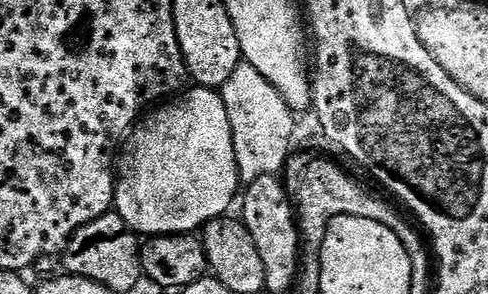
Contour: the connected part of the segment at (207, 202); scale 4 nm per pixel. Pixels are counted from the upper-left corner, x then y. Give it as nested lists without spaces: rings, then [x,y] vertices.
[[[194,86],[181,96],[151,110],[154,111],[150,115],[147,113],[135,125],[121,147],[120,157],[116,162],[113,209],[139,236],[201,231],[212,219],[223,217],[233,202],[235,205],[240,194],[236,152],[232,148],[232,124],[228,124],[228,108],[224,108],[224,100],[218,90]]]

